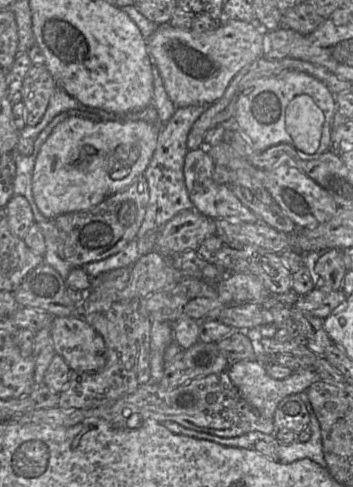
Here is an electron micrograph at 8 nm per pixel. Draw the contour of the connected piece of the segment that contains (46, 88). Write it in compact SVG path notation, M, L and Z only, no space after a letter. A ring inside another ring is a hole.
M32 65L22 80L22 87L26 125L34 127L43 118L58 85L46 65Z

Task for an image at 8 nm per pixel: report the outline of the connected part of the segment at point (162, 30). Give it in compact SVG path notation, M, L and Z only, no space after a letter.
M231 20L213 31L201 34L165 23L157 26L155 32L146 40L153 64L158 69L170 100L176 108L186 108L189 106L212 105L221 99L230 82L240 70L263 56L264 34L267 31L258 28L254 23L239 20Z

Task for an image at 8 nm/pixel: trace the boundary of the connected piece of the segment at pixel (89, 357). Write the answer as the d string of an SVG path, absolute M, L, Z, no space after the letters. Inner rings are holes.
M54 317L51 338L55 353L63 357L72 371L102 369L107 349L102 336L82 318Z

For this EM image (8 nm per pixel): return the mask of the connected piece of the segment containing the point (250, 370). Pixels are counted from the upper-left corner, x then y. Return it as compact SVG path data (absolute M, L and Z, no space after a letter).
M250 360L231 363L227 369L229 377L240 395L264 418L272 419L278 403L291 394L299 394L320 379L312 368L299 369L284 379L274 379L266 372L265 365Z

